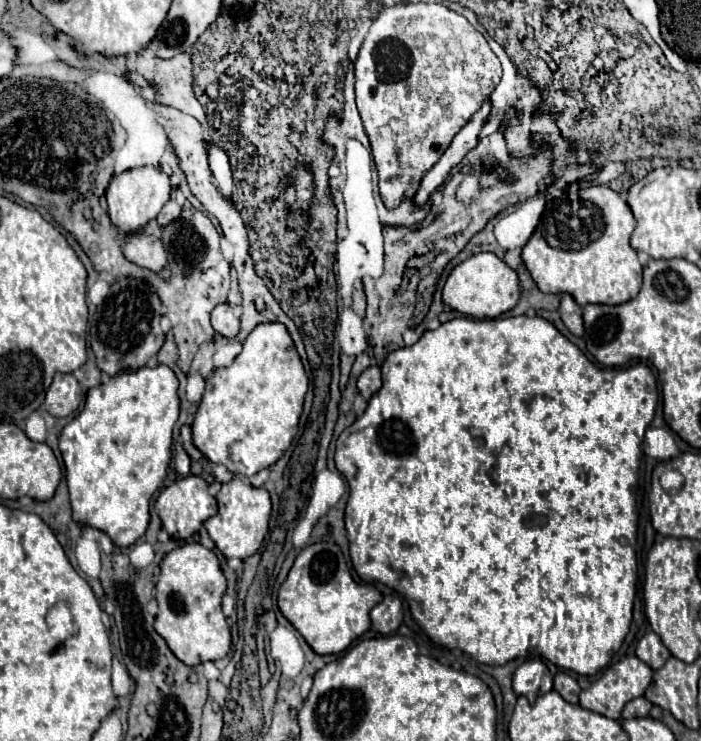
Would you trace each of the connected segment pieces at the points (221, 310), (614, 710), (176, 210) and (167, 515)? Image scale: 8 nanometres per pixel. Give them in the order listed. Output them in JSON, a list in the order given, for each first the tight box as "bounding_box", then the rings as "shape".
[{"bounding_box":[211,303,239,337],"shape":[[[221,303],[211,311],[211,325],[223,337],[235,337],[239,333],[239,319],[229,303]]]},{"bounding_box":[579,657,653,719],"shape":[[[625,657],[625,659],[617,661],[615,665],[609,665],[605,669],[605,673],[601,675],[601,679],[597,679],[589,689],[581,691],[581,695],[579,695],[581,701],[579,703],[589,711],[601,713],[601,715],[611,717],[611,719],[619,719],[625,703],[629,703],[631,699],[641,697],[645,693],[645,689],[651,683],[651,677],[653,677],[653,669],[647,663],[639,661],[637,657]]]},{"bounding_box":[157,201,181,225],"shape":[[[167,201],[157,215],[157,223],[159,225],[169,225],[171,221],[175,221],[179,217],[179,213],[181,213],[181,205],[177,201]]]},{"bounding_box":[155,475,217,541],"shape":[[[187,475],[187,477],[181,477],[179,481],[175,481],[173,485],[165,487],[157,501],[155,501],[155,511],[165,527],[165,531],[173,537],[173,539],[179,539],[179,541],[185,541],[189,539],[191,535],[195,535],[201,525],[213,517],[217,513],[217,501],[213,495],[209,495],[207,491],[207,481],[203,481],[201,477],[195,477],[195,475]]]}]

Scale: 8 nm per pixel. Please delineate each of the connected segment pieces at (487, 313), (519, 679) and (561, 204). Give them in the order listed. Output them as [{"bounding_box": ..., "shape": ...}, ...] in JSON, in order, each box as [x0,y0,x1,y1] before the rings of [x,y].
[{"bounding_box":[443,253,519,319],"shape":[[[477,253],[477,255],[471,255],[469,259],[465,259],[463,263],[459,263],[449,273],[445,287],[443,287],[443,301],[451,309],[455,309],[467,317],[493,319],[493,317],[499,317],[507,311],[511,311],[517,305],[519,279],[517,279],[517,273],[495,253]]]},{"bounding_box":[513,659,553,705],"shape":[[[529,659],[523,665],[519,665],[513,673],[513,691],[517,695],[525,695],[531,701],[531,705],[539,695],[549,693],[551,689],[553,675],[543,659]]]},{"bounding_box":[523,187,641,305],"shape":[[[587,187],[577,191],[577,201],[571,201],[567,193],[563,197],[551,199],[545,207],[545,213],[523,247],[523,261],[543,293],[571,293],[579,305],[603,303],[603,305],[621,305],[633,299],[641,289],[641,263],[635,249],[629,245],[629,237],[635,229],[635,217],[625,201],[625,197],[611,187]]]}]

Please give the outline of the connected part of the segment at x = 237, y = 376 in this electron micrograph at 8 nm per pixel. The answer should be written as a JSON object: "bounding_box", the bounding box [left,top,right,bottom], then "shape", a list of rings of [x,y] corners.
{"bounding_box":[193,323,307,477],"shape":[[[263,323],[257,325],[245,339],[243,351],[227,367],[219,367],[207,379],[207,389],[199,403],[193,421],[193,441],[195,447],[209,459],[223,463],[233,475],[251,477],[257,471],[271,467],[285,449],[291,445],[291,439],[297,435],[297,423],[303,411],[303,397],[307,393],[307,373],[297,355],[295,343],[283,323]]]}

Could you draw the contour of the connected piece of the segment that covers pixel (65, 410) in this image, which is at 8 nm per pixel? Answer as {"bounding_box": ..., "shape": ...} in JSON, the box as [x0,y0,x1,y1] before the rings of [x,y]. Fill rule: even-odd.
{"bounding_box":[45,373,83,417],"shape":[[[55,373],[51,387],[47,389],[45,409],[55,417],[67,417],[77,411],[83,399],[83,391],[71,373]]]}

